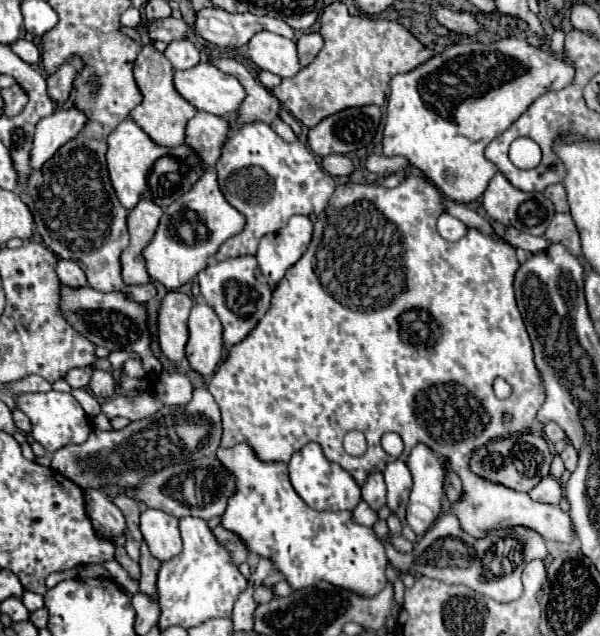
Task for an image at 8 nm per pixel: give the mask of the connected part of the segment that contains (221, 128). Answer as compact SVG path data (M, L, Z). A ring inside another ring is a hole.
M198 111L186 125L184 143L188 147L194 147L194 151L198 151L198 157L202 159L202 167L208 169L216 165L222 143L228 137L228 131L230 131L228 121L224 121L222 117L210 115L206 111Z

